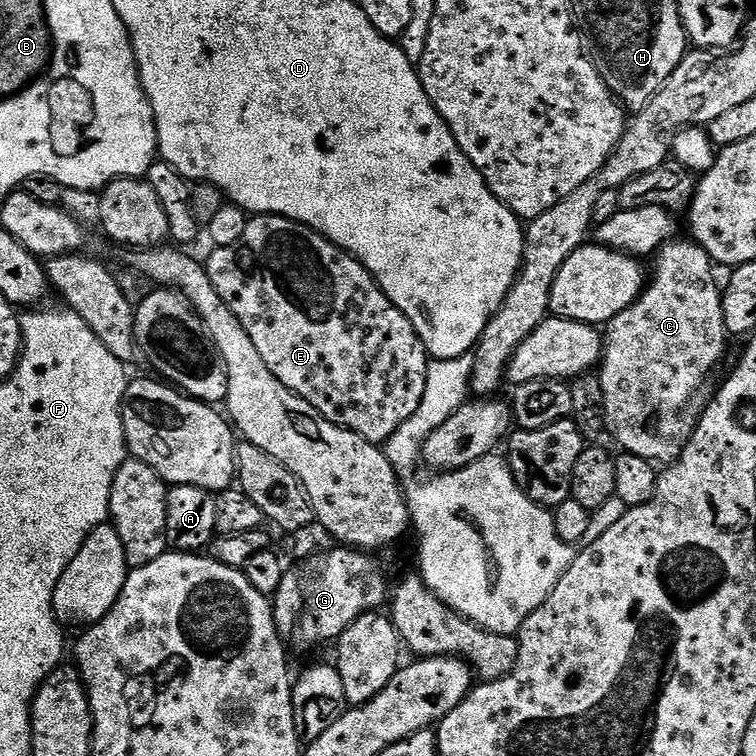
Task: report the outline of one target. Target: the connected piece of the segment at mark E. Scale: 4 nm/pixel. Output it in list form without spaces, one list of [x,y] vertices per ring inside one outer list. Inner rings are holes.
[[[253,215],[249,219],[242,238],[238,238],[238,242],[234,242],[234,246],[213,247],[211,251],[208,260],[206,259],[210,282],[214,286],[214,290],[218,290],[218,294],[224,299],[226,306],[230,306],[234,318],[238,318],[242,330],[246,330],[246,334],[250,334],[250,342],[254,342],[254,350],[258,350],[258,354],[262,354],[262,362],[266,362],[270,374],[274,374],[274,378],[278,378],[278,382],[282,382],[282,386],[286,386],[294,394],[298,394],[303,400],[310,402],[310,406],[314,406],[314,410],[318,410],[318,414],[326,417],[330,422],[348,428],[354,434],[366,438],[377,446],[387,444],[388,439],[398,430],[398,426],[402,426],[402,422],[406,422],[406,418],[410,418],[410,414],[414,414],[414,410],[418,410],[418,406],[426,394],[430,357],[428,351],[424,349],[423,342],[418,338],[414,326],[406,318],[406,314],[402,314],[402,310],[398,310],[394,306],[394,302],[390,302],[387,294],[376,284],[376,279],[343,248],[339,248],[338,245],[327,240],[324,235],[314,231],[313,228],[308,228],[296,220],[290,220],[287,216]]]

